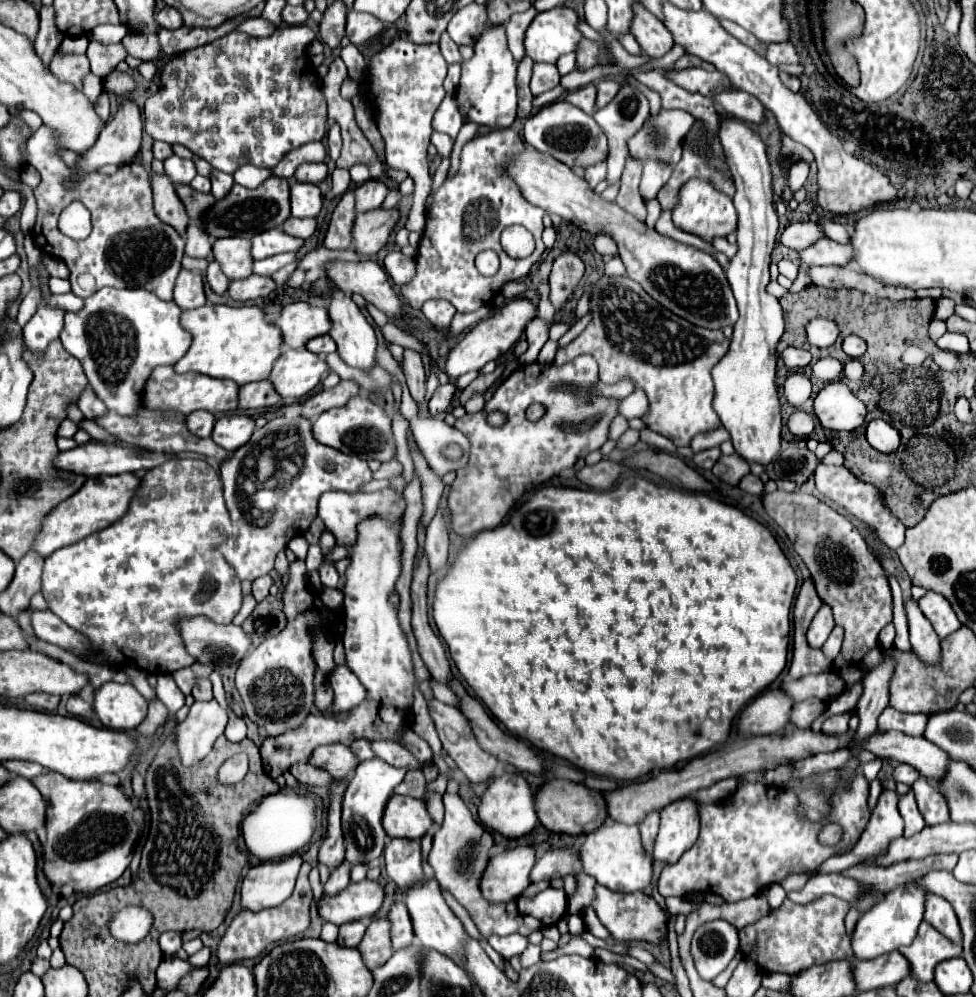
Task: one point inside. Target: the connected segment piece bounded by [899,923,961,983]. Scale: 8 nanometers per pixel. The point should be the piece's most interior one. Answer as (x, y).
(930, 947)

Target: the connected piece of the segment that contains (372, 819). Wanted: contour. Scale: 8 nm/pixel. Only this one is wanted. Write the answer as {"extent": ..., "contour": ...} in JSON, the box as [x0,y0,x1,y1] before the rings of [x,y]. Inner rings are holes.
{"extent":[343,757,407,865],"contour":[[[373,757],[371,761],[361,761],[343,797],[343,833],[345,833],[345,859],[353,865],[373,863],[383,853],[385,831],[381,827],[381,817],[391,791],[403,781],[407,767],[393,767],[387,761]]]}

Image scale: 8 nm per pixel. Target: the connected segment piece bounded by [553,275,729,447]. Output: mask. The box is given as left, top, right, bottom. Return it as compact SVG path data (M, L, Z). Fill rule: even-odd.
M601 275L591 285L589 325L577 339L557 351L553 363L569 363L575 355L593 355L599 363L599 379L603 383L631 379L635 389L645 391L649 409L641 421L647 429L687 447L693 435L713 431L721 425L711 407L715 389L711 369L727 349L729 339L721 331L695 327L675 313L669 313L627 275Z

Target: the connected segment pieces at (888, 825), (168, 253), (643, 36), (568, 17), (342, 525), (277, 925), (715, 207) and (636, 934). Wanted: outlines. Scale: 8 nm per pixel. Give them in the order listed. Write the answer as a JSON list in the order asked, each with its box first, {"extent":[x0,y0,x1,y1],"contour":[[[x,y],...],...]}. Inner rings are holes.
[{"extent":[817,789,903,873],"contour":[[[883,789],[857,845],[845,855],[835,855],[827,859],[825,863],[819,865],[817,871],[819,873],[841,873],[851,865],[859,865],[863,861],[875,859],[877,855],[885,853],[889,841],[903,835],[903,819],[897,809],[897,799],[899,799],[897,791]]]},{"extent":[27,127,185,301],"contour":[[[41,127],[35,135],[31,135],[31,139],[27,141],[27,151],[29,151],[29,165],[33,165],[41,173],[41,185],[37,189],[33,189],[33,195],[37,199],[37,221],[33,227],[33,241],[43,253],[59,257],[69,267],[69,271],[71,271],[69,281],[71,281],[73,293],[77,297],[89,297],[95,291],[99,291],[101,287],[117,287],[117,289],[143,287],[151,293],[155,293],[159,299],[171,301],[173,285],[175,285],[175,279],[181,269],[185,241],[171,225],[163,223],[155,215],[147,171],[141,165],[127,163],[127,165],[121,165],[119,171],[113,175],[95,173],[95,175],[87,175],[87,179],[79,179],[79,187],[71,193],[63,187],[63,179],[67,179],[67,175],[71,175],[71,169],[55,155],[55,151],[59,151],[59,147],[55,147],[55,139],[53,139],[51,131]],[[71,201],[81,201],[91,211],[93,231],[85,241],[73,241],[57,229],[59,213]]]},{"extent":[631,5,673,57],"contour":[[[635,5],[631,33],[639,41],[643,53],[649,57],[663,57],[673,47],[671,33],[643,5]]]},{"extent":[525,7,583,63],"contour":[[[569,7],[539,13],[525,33],[527,55],[535,63],[557,63],[561,55],[575,51],[575,43],[583,39],[577,25],[579,15]]]},{"extent":[319,489,405,547],"contour":[[[381,489],[375,493],[343,493],[343,491],[329,491],[321,497],[319,501],[319,517],[325,523],[325,529],[329,529],[329,533],[333,533],[335,543],[341,547],[347,547],[347,543],[355,543],[355,527],[363,521],[369,519],[371,515],[387,515],[387,519],[395,519],[395,515],[401,515],[405,511],[405,501],[399,503],[399,499],[395,499],[395,491],[391,489]]]},{"extent":[215,863,313,965],"contour":[[[303,863],[299,877],[297,877],[297,887],[291,893],[289,899],[285,899],[281,905],[271,907],[271,909],[263,909],[259,913],[253,911],[241,911],[229,925],[227,933],[223,935],[223,939],[217,943],[215,949],[215,957],[219,959],[219,963],[229,965],[241,959],[249,959],[249,957],[257,957],[267,945],[283,941],[283,939],[293,939],[297,935],[301,935],[307,927],[309,927],[309,907],[313,901],[313,893],[311,893],[311,885],[309,885],[309,875],[311,865]]]},{"extent":[673,179,737,243],"contour":[[[691,179],[681,187],[679,205],[673,209],[673,223],[687,233],[695,233],[703,237],[703,241],[713,243],[715,237],[727,237],[737,229],[737,213],[733,207],[733,199],[719,193],[705,179]]]},{"extent":[593,885,665,943],"contour":[[[597,885],[597,899],[593,901],[593,909],[597,917],[607,927],[607,931],[619,941],[647,941],[657,943],[665,931],[665,911],[657,905],[657,901],[643,891],[633,893],[617,893],[603,885]]]}]

